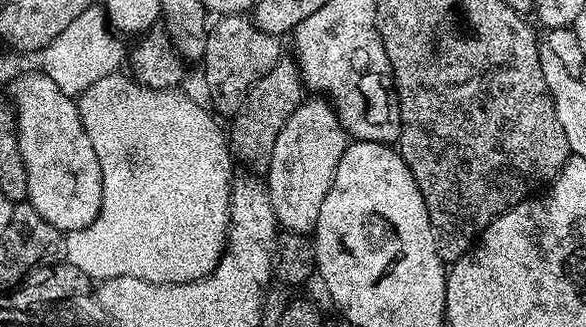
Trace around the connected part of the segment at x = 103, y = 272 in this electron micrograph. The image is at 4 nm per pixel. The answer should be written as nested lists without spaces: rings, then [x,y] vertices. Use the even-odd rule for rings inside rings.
[[[114,73],[109,76],[99,78],[93,85],[82,92],[76,100],[77,112],[81,118],[83,129],[87,133],[87,141],[91,141],[91,149],[95,151],[95,157],[98,158],[99,169],[101,170],[101,184],[103,185],[103,201],[99,213],[95,217],[95,221],[91,221],[91,225],[87,225],[78,231],[71,231],[65,235],[65,254],[64,258],[71,265],[75,265],[75,269],[83,269],[83,273],[87,273],[87,277],[91,281],[100,281],[102,279],[110,279],[111,277],[135,277],[141,279],[144,283],[190,283],[196,279],[201,279],[205,275],[210,275],[215,269],[217,262],[221,260],[221,255],[225,251],[225,237],[229,234],[229,188],[233,186],[235,178],[235,160],[229,149],[229,141],[226,132],[221,131],[221,127],[216,123],[218,120],[215,118],[214,112],[208,106],[200,107],[195,100],[189,95],[184,95],[184,90],[170,89],[168,91],[156,91],[150,87],[142,87],[140,83],[134,81],[128,74],[121,75],[122,73]]]

